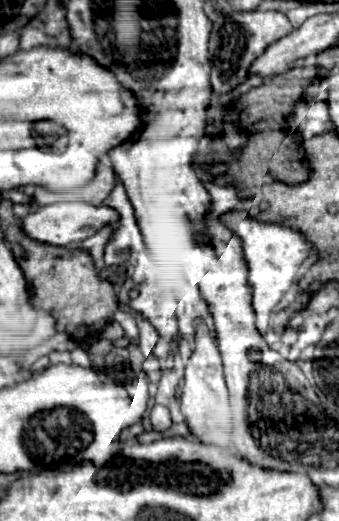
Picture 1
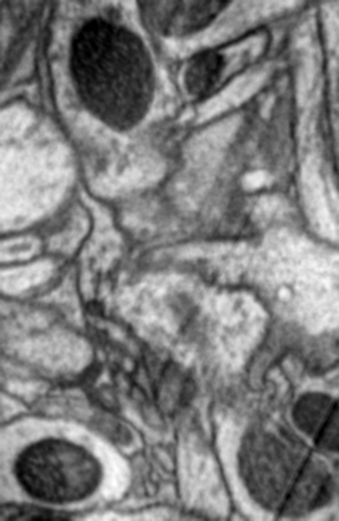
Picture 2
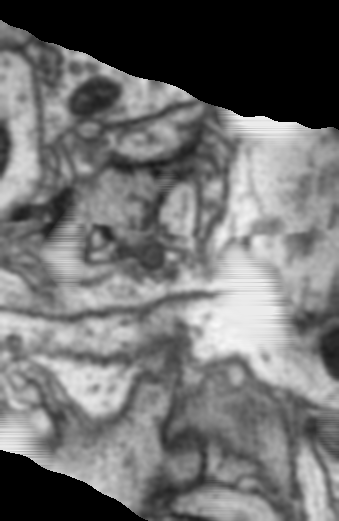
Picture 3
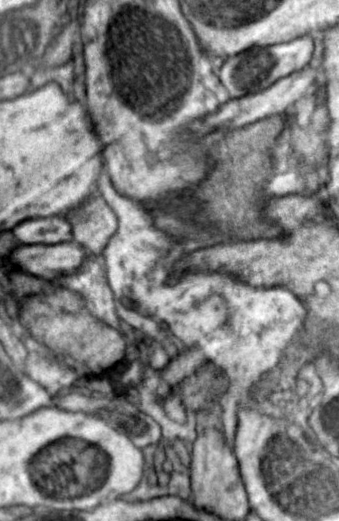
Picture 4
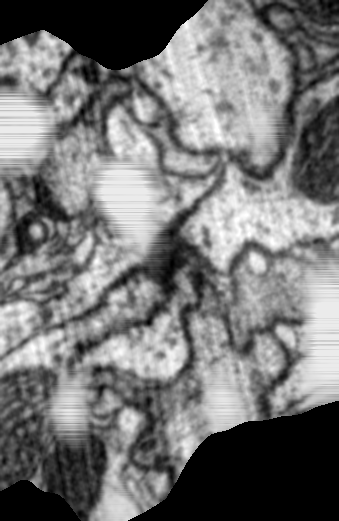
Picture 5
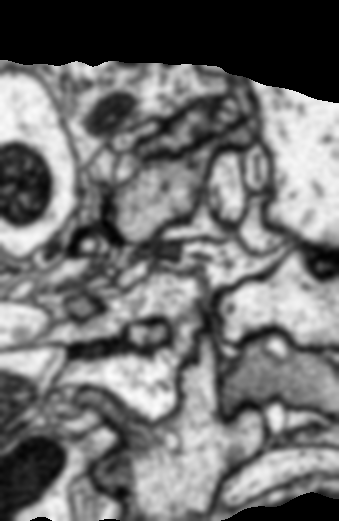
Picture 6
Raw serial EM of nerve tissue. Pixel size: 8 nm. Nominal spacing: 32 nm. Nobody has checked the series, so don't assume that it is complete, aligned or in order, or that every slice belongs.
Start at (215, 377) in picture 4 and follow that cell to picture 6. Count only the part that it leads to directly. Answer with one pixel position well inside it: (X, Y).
(80, 307)

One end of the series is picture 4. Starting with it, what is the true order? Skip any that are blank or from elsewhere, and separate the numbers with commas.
4, 2, 6, 5, 3, 1

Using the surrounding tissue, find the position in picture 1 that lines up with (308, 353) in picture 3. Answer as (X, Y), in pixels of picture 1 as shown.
(160, 96)

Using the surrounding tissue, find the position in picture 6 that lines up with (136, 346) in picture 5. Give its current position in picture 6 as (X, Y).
(132, 376)

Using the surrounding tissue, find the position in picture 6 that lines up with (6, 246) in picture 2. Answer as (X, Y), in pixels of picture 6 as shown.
(259, 161)

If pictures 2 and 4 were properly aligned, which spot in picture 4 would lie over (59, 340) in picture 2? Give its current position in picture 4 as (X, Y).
(89, 327)

